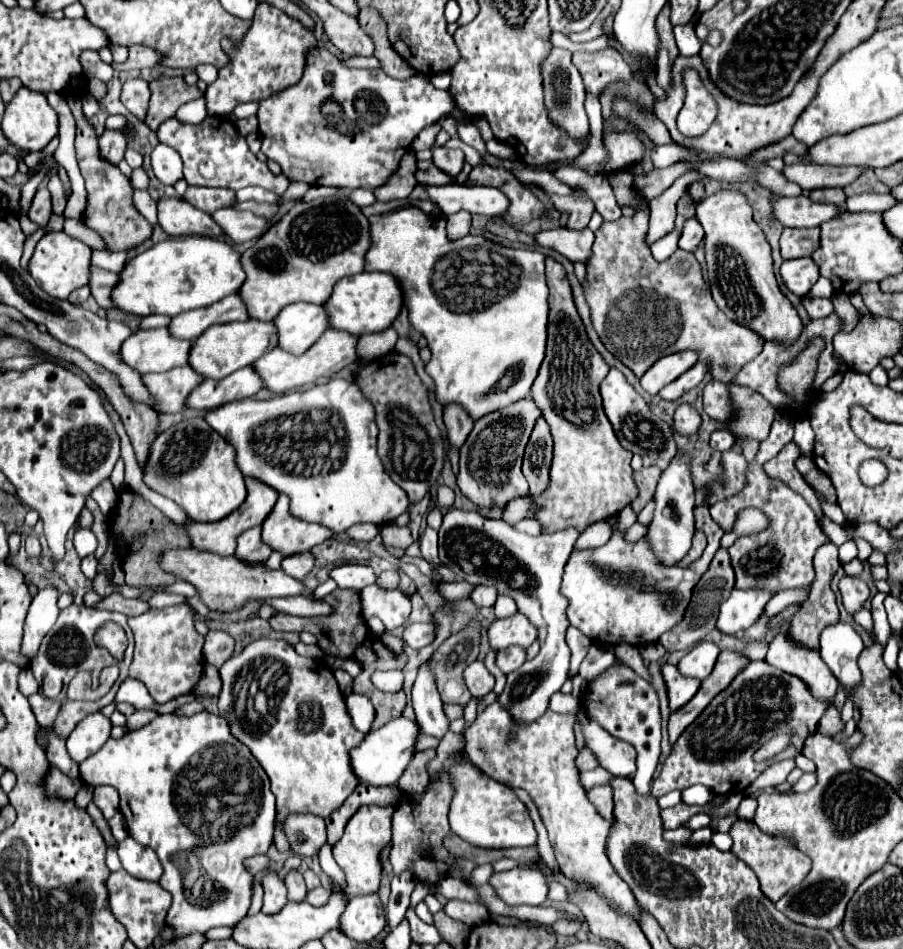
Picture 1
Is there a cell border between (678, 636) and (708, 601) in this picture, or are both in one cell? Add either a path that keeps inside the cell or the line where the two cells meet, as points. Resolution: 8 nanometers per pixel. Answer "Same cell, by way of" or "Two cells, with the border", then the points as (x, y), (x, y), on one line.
Same cell, by way of (691, 616)

